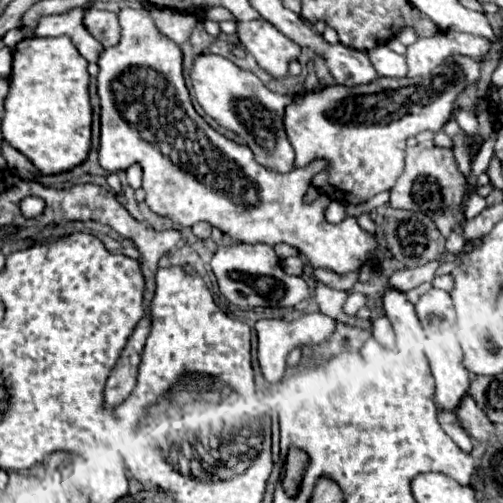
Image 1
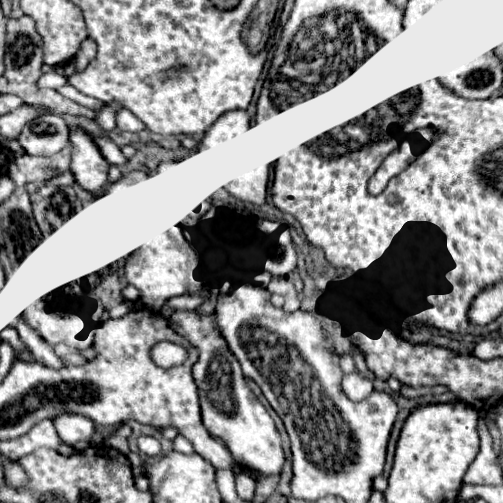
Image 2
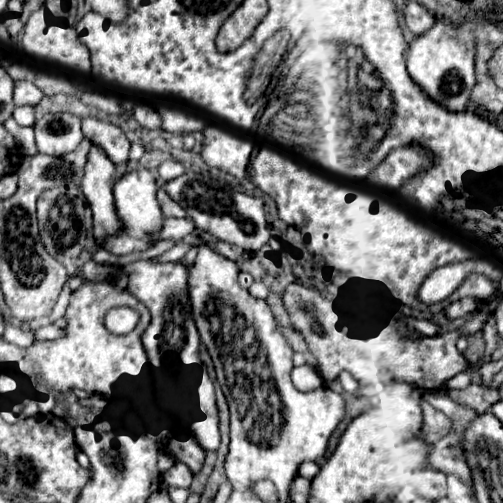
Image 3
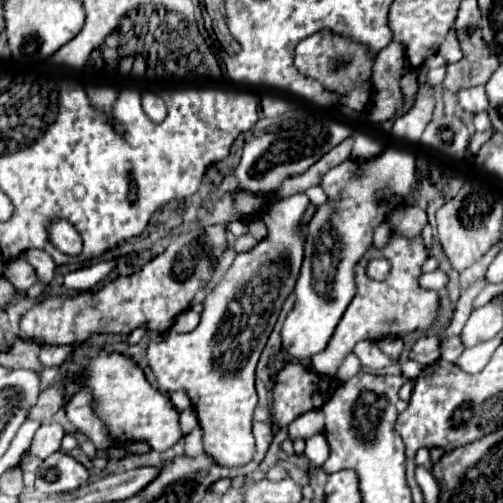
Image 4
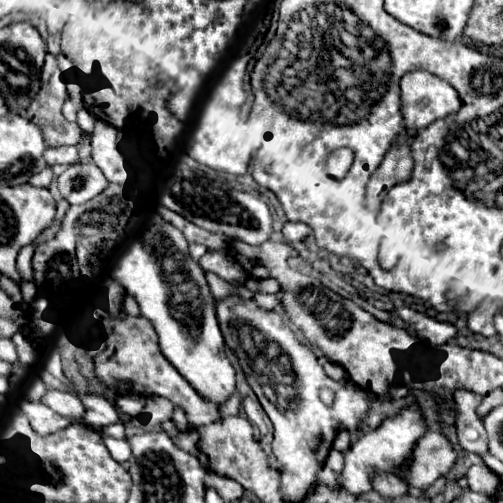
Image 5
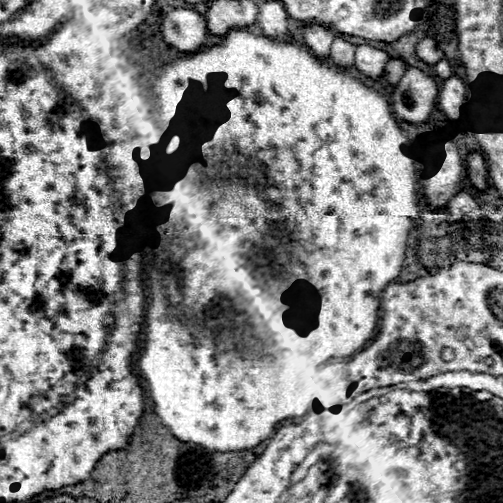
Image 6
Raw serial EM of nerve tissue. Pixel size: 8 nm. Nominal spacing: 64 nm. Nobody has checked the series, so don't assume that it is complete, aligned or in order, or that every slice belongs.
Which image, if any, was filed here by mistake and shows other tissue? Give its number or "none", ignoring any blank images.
6

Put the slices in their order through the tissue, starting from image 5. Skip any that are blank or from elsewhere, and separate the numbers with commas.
5, 4, 3, 2, 1

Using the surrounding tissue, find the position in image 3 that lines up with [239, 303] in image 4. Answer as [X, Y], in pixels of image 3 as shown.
[254, 357]

